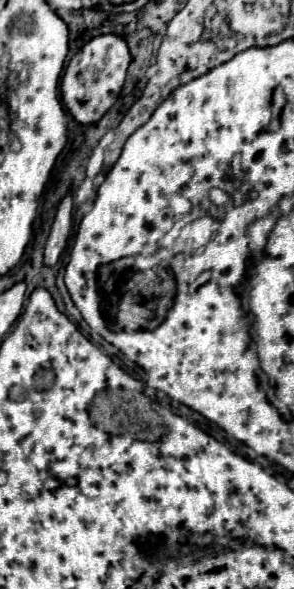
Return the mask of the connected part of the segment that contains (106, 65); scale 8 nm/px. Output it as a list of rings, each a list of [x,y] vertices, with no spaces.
[[[105,34],[89,40],[67,64],[63,80],[61,80],[61,98],[67,110],[79,124],[95,124],[103,118],[103,114],[115,104],[123,82],[125,72],[131,62],[129,48],[123,38],[115,34]]]

